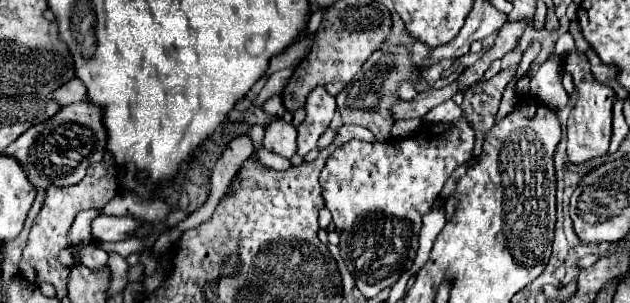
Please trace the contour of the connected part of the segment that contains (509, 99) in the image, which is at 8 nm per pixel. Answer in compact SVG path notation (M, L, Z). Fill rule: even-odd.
M514 77L510 83L507 85L499 106L497 115L495 116L495 122L500 121L503 117L507 116L513 109L517 106L517 99L514 92L515 83L518 82L520 78Z

